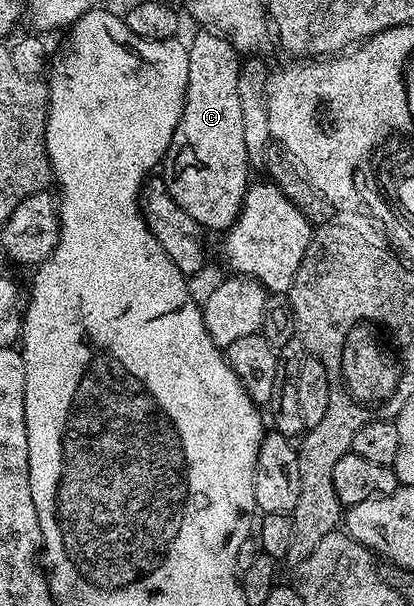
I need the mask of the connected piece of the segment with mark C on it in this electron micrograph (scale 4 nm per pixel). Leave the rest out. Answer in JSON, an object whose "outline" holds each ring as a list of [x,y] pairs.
{"outline":[[[198,32],[188,42],[188,88],[186,99],[182,105],[182,115],[178,121],[176,132],[172,136],[172,144],[168,148],[164,161],[160,166],[160,177],[166,181],[166,190],[207,231],[225,232],[238,218],[242,211],[242,201],[246,188],[252,178],[250,157],[244,148],[244,124],[240,120],[240,92],[238,91],[238,75],[240,73],[239,51],[235,50],[228,39],[217,32]]]}

